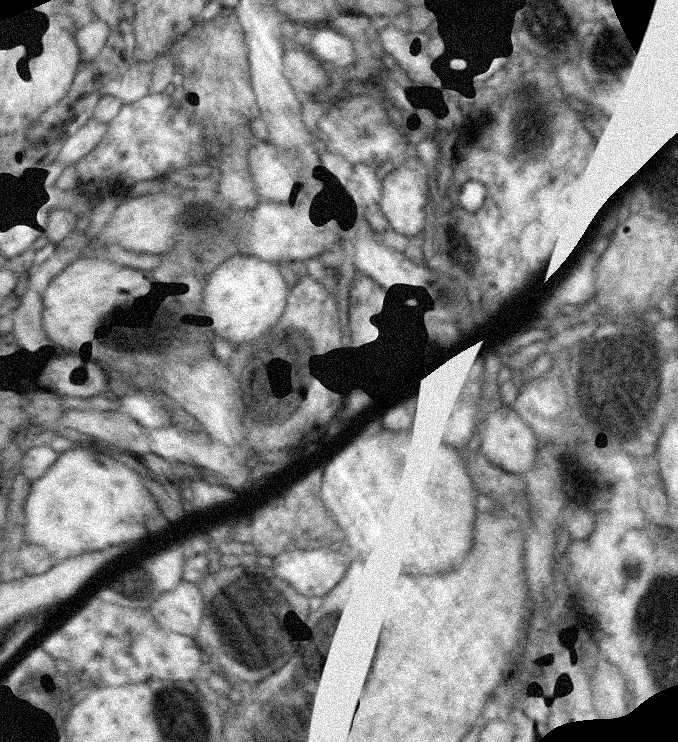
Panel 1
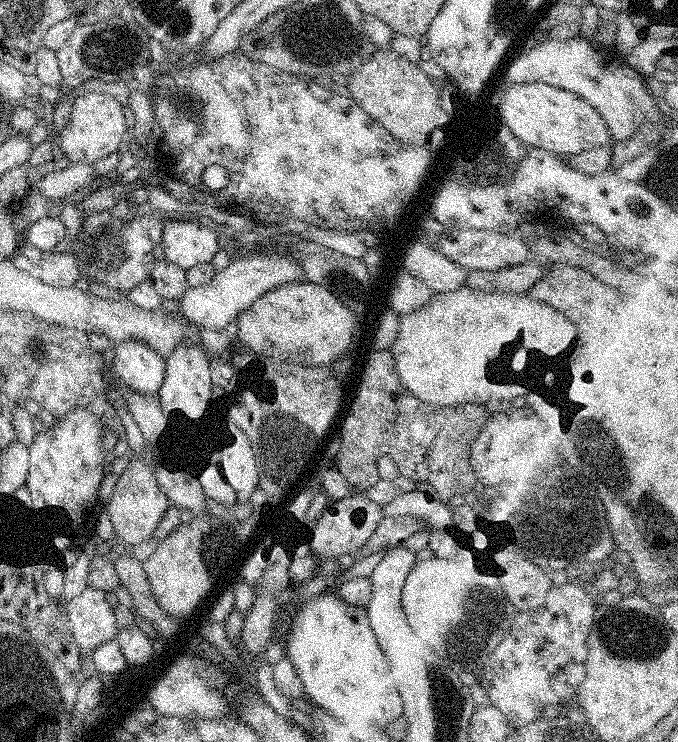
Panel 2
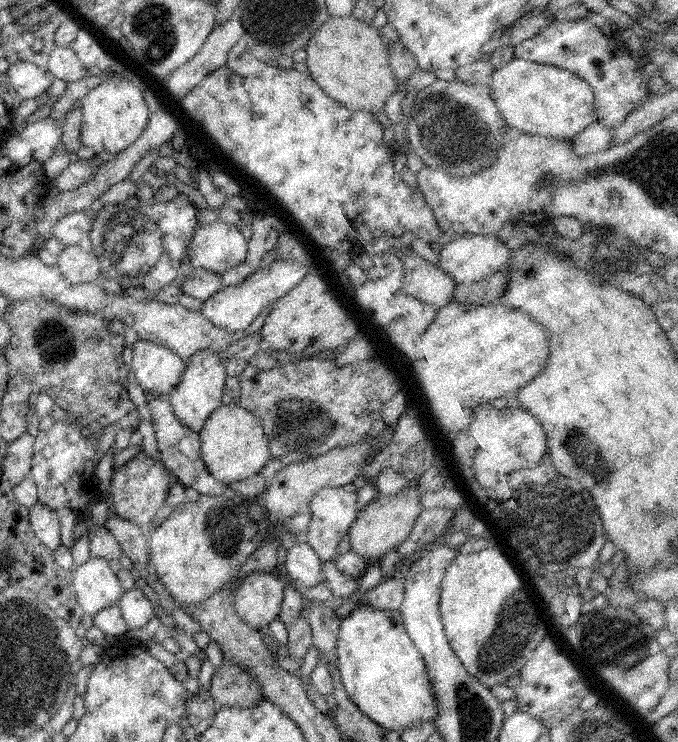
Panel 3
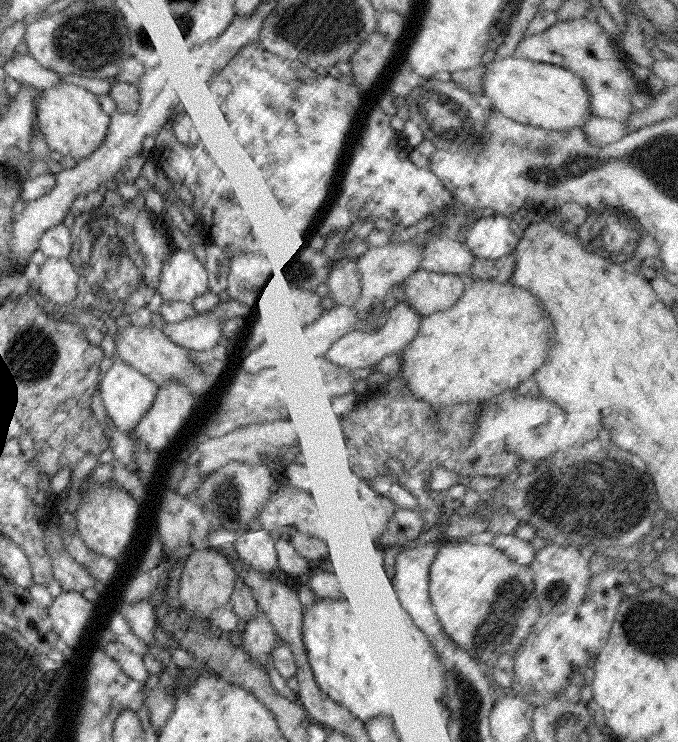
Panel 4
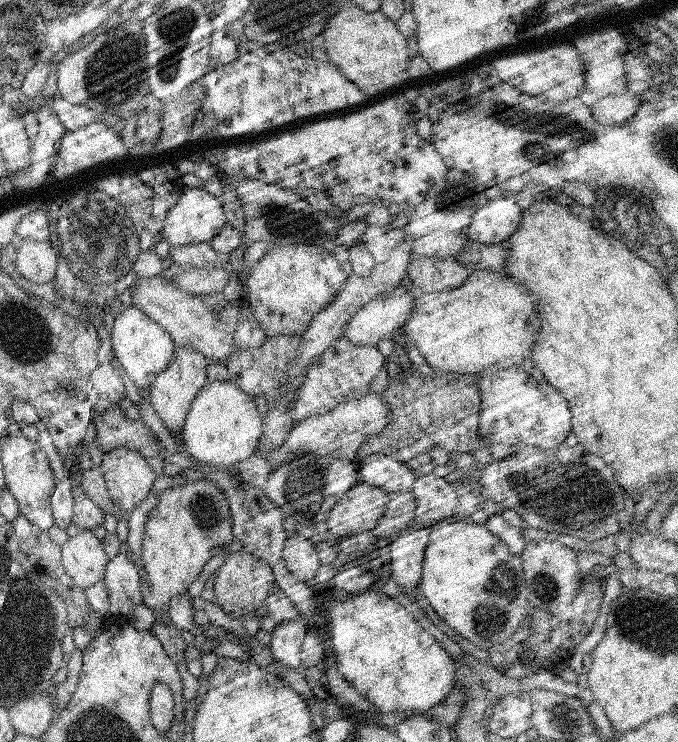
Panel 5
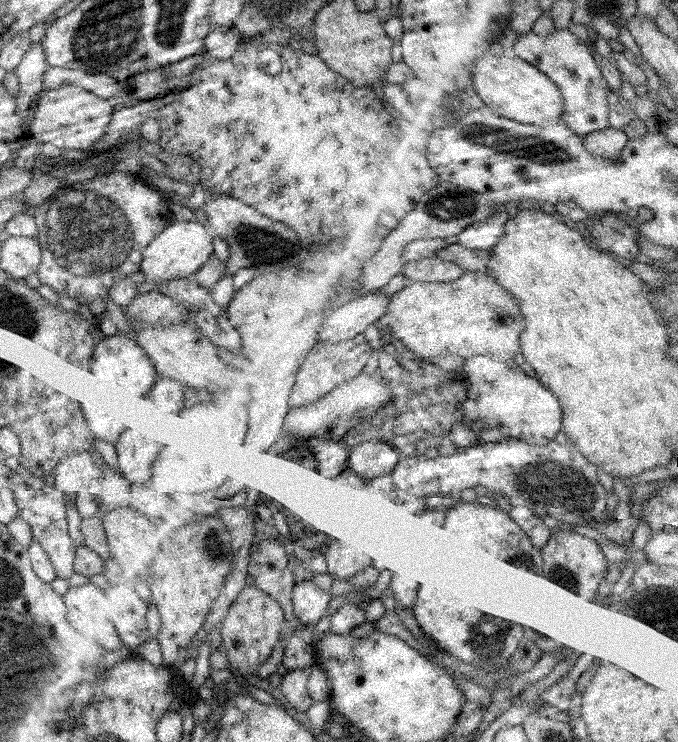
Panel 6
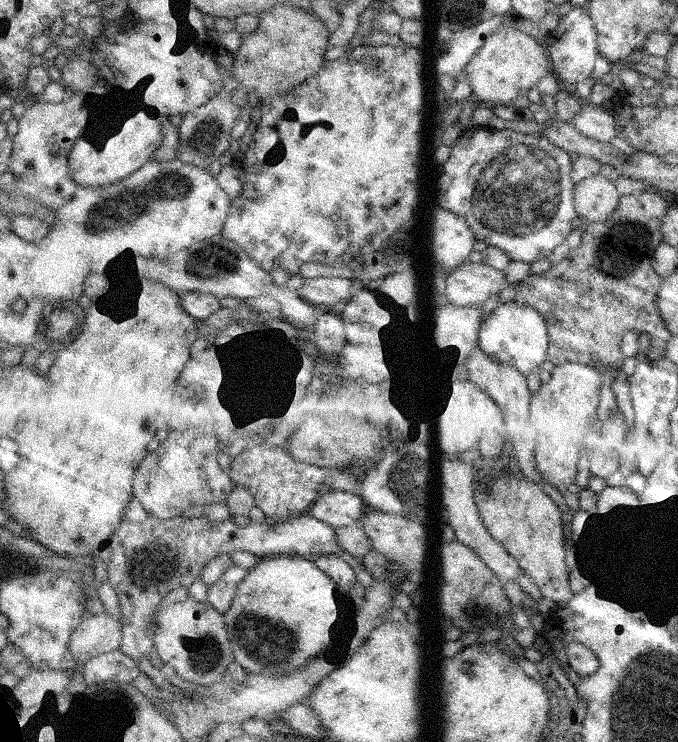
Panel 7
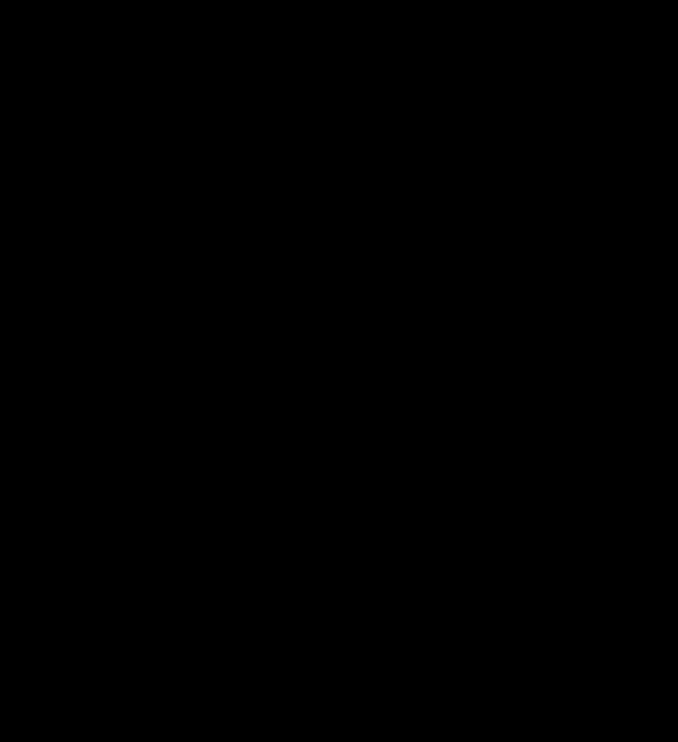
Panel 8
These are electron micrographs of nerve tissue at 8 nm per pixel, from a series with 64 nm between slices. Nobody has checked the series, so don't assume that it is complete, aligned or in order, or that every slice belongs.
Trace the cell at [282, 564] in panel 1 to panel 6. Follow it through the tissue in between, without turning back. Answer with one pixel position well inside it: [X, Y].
[501, 398]

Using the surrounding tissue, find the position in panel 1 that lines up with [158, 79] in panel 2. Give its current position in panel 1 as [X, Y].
[543, 85]

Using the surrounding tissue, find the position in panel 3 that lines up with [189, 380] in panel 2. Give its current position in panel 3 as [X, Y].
[203, 372]

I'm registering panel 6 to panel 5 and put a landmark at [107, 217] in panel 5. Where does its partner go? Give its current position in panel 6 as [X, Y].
[101, 215]

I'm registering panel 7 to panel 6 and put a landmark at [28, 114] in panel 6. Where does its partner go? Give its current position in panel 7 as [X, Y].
[549, 51]

